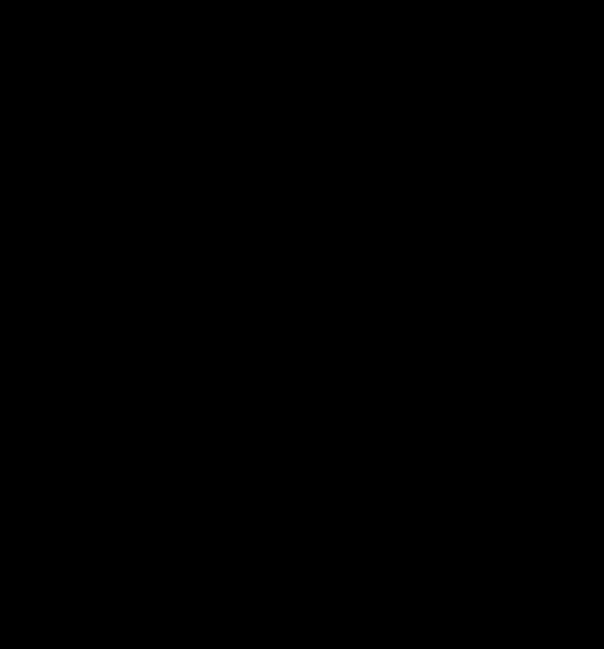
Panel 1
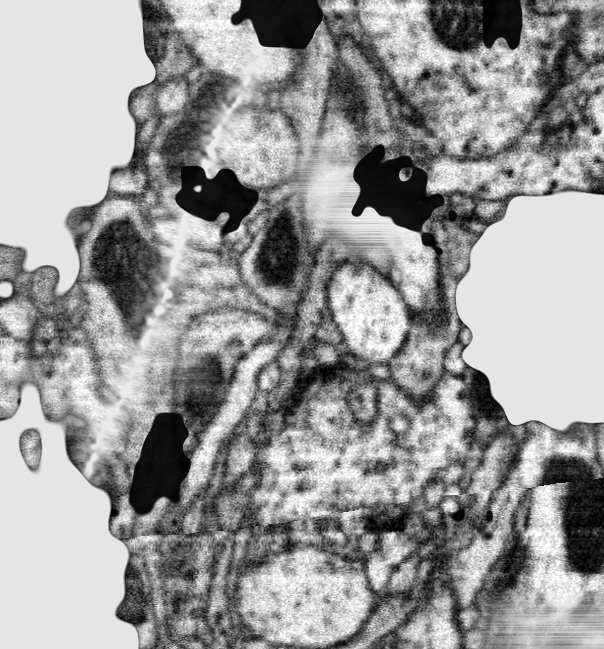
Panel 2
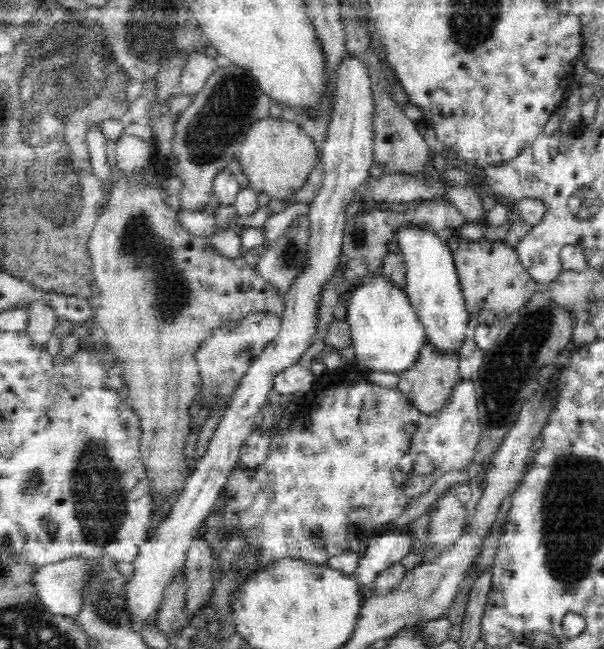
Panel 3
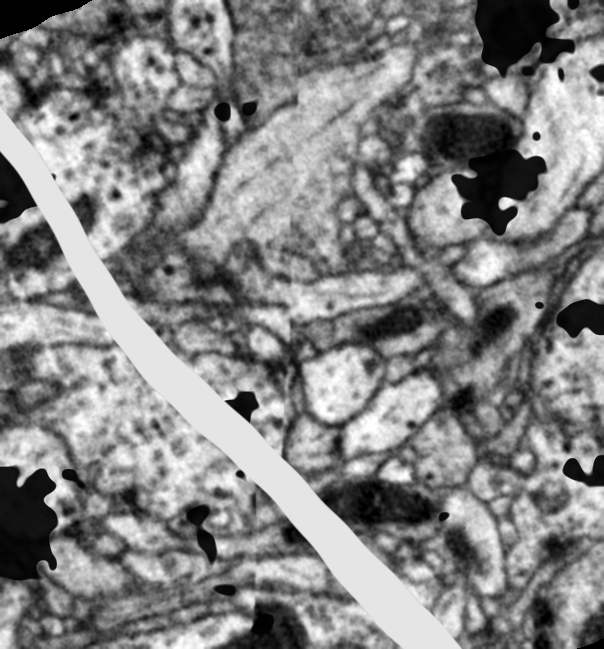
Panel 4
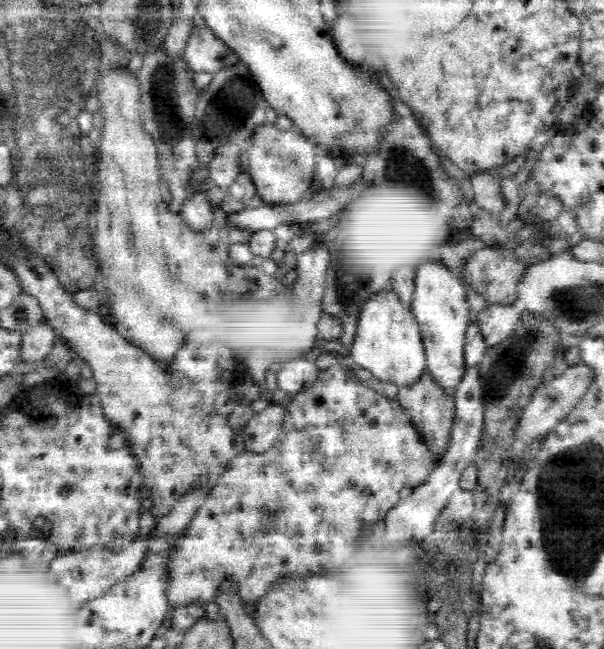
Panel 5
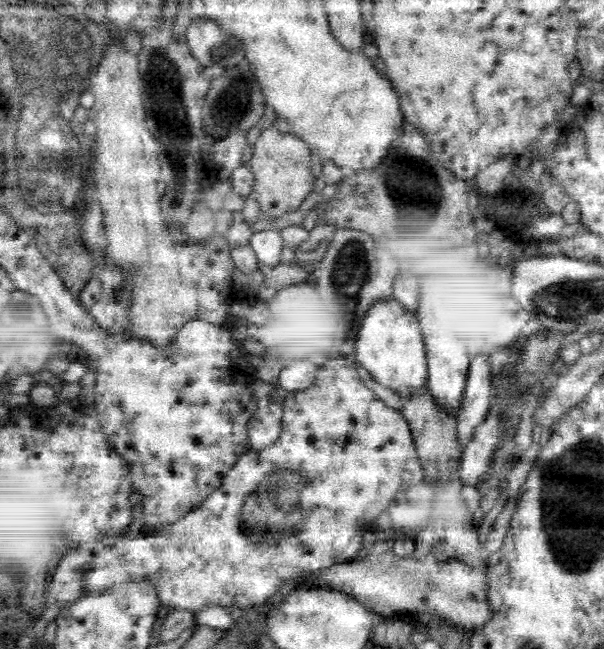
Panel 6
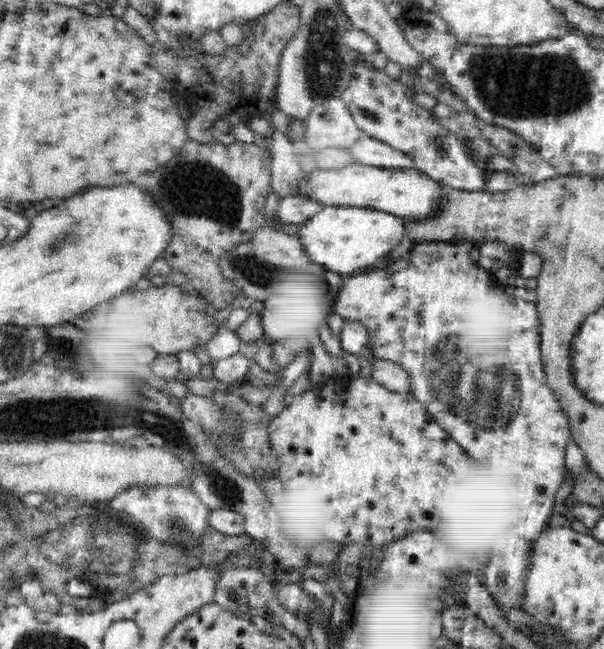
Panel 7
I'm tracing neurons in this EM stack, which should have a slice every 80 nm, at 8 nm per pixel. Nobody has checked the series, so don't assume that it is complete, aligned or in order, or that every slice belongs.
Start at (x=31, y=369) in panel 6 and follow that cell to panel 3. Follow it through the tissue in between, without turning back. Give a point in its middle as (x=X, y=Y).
(x=43, y=319)

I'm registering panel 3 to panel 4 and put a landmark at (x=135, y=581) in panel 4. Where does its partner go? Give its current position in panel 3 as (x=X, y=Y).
(x=440, y=563)

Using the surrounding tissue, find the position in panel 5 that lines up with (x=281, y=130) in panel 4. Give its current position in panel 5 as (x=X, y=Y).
(x=110, y=264)

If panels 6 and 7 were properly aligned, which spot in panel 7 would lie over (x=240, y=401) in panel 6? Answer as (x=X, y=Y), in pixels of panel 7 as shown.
(x=366, y=399)

